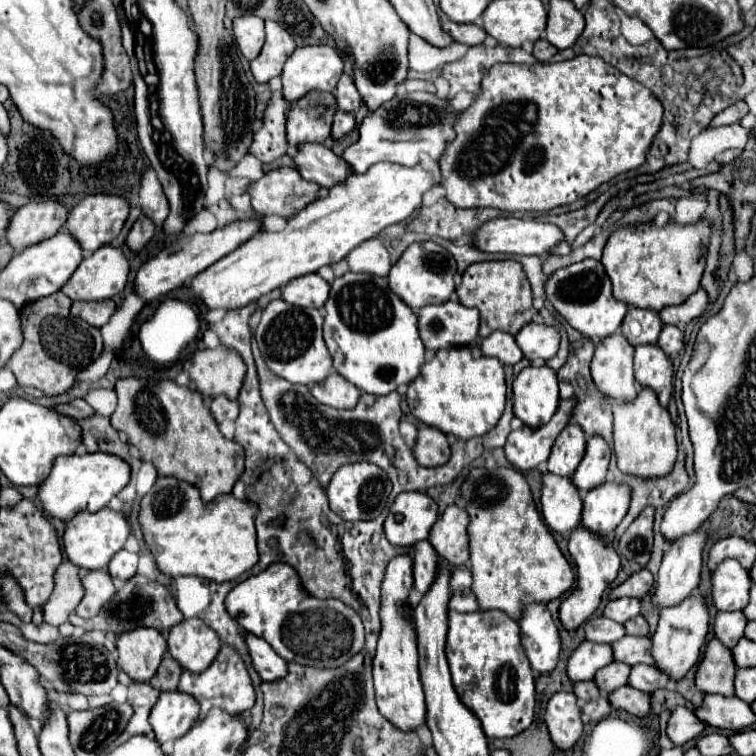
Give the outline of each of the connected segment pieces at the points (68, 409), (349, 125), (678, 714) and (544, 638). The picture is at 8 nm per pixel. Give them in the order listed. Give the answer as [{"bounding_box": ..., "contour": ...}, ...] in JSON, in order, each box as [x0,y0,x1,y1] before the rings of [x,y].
[{"bounding_box":[56,400,94,420],"contour":[[[72,400],[72,402],[68,402],[68,404],[58,404],[56,410],[62,412],[64,416],[74,418],[74,420],[82,420],[82,418],[94,414],[94,410],[88,406],[86,400]]]},{"bounding_box":[332,112,356,138],"contour":[[[336,112],[336,116],[334,116],[334,124],[332,124],[332,138],[342,138],[342,136],[348,134],[354,126],[356,126],[354,114]]]},{"bounding_box":[666,706,706,746],"contour":[[[680,706],[672,712],[670,720],[668,720],[668,726],[666,726],[666,734],[668,738],[676,744],[676,746],[682,746],[694,738],[700,736],[700,732],[704,730],[706,724],[702,724],[692,710]]]},{"bounding_box":[518,602,560,672],"contour":[[[534,602],[532,606],[522,608],[518,626],[532,668],[538,672],[554,670],[560,654],[560,634],[546,604]]]}]

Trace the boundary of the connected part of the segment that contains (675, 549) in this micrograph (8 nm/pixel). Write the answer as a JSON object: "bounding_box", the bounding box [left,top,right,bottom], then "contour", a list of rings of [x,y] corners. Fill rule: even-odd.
{"bounding_box":[652,528,706,610],"contour":[[[700,528],[694,534],[686,534],[680,540],[676,540],[674,544],[668,546],[660,570],[658,570],[658,578],[656,578],[656,588],[652,592],[652,604],[654,608],[662,610],[668,606],[676,606],[682,600],[686,600],[692,590],[698,586],[700,582],[700,568],[702,568],[702,548],[706,544],[706,530]]]}

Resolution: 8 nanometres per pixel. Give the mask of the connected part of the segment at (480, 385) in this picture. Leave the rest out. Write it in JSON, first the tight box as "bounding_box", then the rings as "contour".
{"bounding_box":[408,346,506,440],"contour":[[[462,346],[438,350],[424,366],[420,376],[408,386],[408,406],[412,414],[444,434],[470,440],[490,432],[502,416],[506,404],[504,368],[498,358],[486,358],[476,354],[478,346]]]}

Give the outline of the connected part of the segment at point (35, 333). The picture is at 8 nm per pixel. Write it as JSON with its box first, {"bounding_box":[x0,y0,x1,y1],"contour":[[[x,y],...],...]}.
{"bounding_box":[6,292,102,396],"contour":[[[58,292],[20,308],[24,342],[6,364],[14,372],[18,386],[32,386],[44,392],[46,396],[64,394],[70,388],[74,388],[82,364],[86,368],[92,362],[92,358],[98,358],[98,354],[102,352],[100,328],[94,328],[88,322],[74,318],[70,314],[70,306],[72,300]]]}

